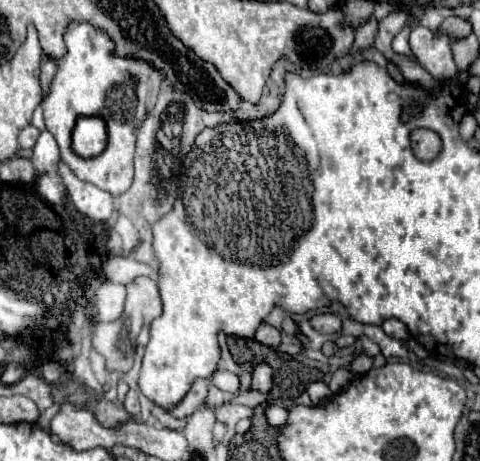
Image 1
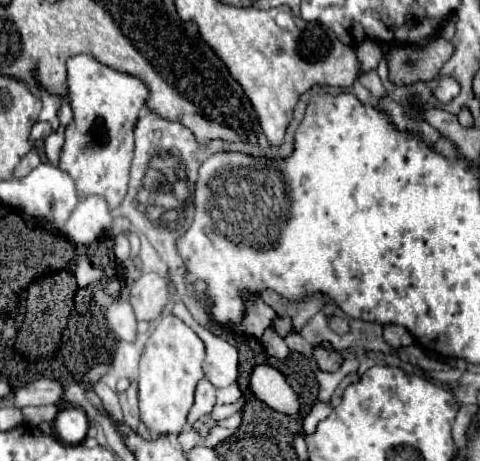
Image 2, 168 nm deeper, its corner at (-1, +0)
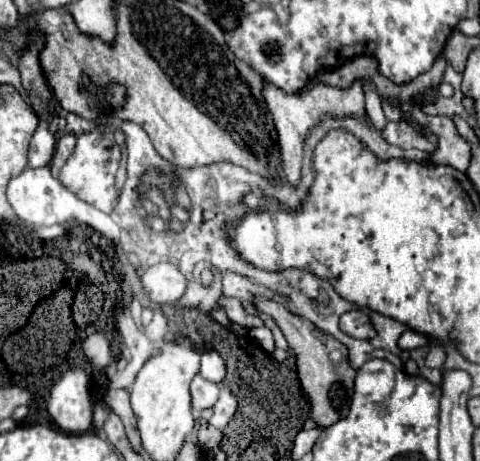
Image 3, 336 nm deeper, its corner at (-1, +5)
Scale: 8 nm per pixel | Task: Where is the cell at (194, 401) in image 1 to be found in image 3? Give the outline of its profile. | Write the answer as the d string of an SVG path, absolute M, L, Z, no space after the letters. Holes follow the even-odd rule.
M195 375L191 381L191 397L193 397L193 411L199 415L203 409L213 407L219 397L219 385L213 381Z

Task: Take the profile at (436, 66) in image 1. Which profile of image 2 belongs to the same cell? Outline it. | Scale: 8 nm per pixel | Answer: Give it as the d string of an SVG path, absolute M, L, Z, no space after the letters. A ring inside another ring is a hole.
M443 78L443 80L439 82L439 86L437 86L437 90L435 90L433 96L435 96L439 102L447 104L447 102L451 102L453 98L459 96L459 90L461 90L461 86L459 86L453 78Z

